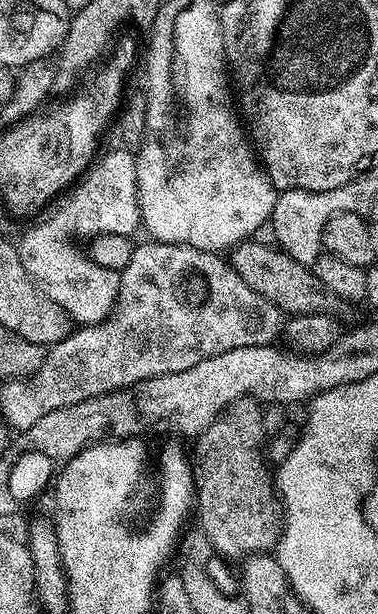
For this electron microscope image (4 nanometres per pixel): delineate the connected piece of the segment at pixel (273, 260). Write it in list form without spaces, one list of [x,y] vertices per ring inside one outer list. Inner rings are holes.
[[[245,241],[236,244],[231,248],[230,266],[266,301],[275,303],[282,313],[293,315],[323,315],[325,313],[337,313],[346,307],[345,300],[339,299],[333,291],[327,291],[318,281],[318,277],[311,266],[298,262],[294,257],[290,257],[288,252],[279,246],[271,245],[267,247],[264,243],[257,241]]]

